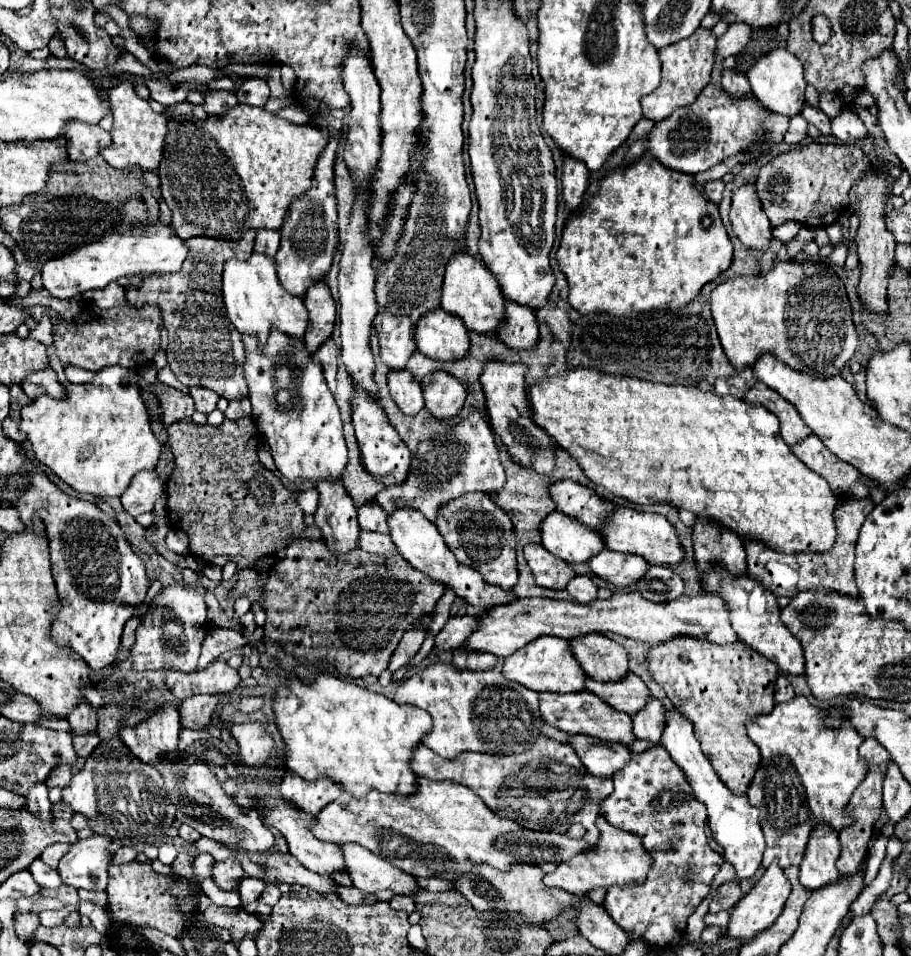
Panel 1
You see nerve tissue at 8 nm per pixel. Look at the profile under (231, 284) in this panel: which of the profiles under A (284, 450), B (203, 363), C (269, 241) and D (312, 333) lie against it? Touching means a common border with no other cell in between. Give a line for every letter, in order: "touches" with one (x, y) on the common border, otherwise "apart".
A: touches (269, 337)
B: touches (222, 294)
C: touches (263, 255)
D: touches (307, 319)

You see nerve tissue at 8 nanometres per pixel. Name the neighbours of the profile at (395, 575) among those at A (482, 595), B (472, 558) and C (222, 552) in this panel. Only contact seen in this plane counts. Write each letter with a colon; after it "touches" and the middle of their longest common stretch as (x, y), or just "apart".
A: touches (423, 572)
B: apart
C: touches (295, 539)

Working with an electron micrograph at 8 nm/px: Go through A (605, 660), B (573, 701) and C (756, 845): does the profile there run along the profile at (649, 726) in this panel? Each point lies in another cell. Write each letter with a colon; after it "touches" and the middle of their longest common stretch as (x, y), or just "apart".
A: apart
B: touches (632, 727)
C: touches (664, 726)

